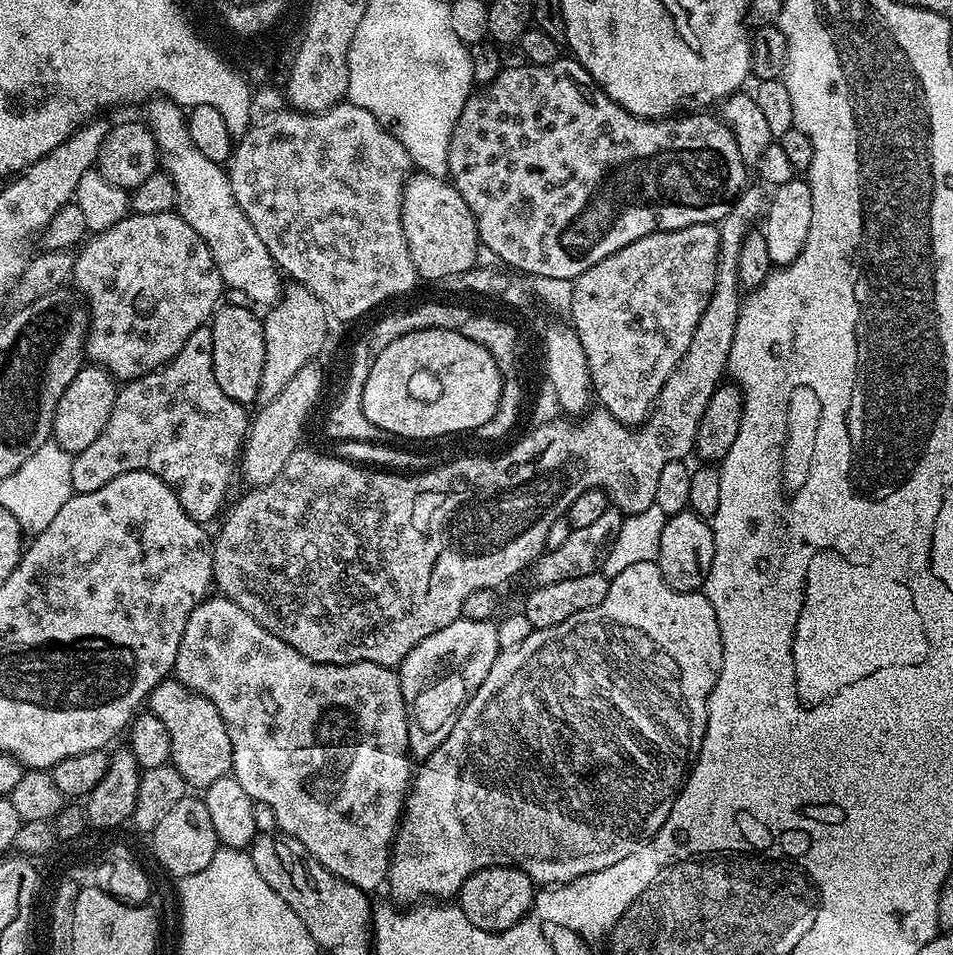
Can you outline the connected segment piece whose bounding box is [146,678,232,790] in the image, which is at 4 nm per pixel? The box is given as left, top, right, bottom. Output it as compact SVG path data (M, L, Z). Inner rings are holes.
M169 678L152 691L146 704L155 716L162 718L162 726L166 726L170 734L170 763L178 770L178 774L182 774L188 785L193 789L203 790L210 786L210 782L218 782L218 778L231 773L230 734L226 730L226 722L222 722L222 714L214 710L214 702L192 692L179 680Z

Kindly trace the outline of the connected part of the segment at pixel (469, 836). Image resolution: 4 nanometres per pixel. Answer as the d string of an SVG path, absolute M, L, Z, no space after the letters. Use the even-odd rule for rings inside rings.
M655 562L626 566L622 574L609 579L606 598L602 598L598 606L582 610L582 614L558 622L558 626L535 629L526 642L503 649L494 666L490 666L490 674L486 674L464 705L458 722L454 722L454 730L446 734L446 742L415 769L408 798L404 801L404 815L392 841L392 858L388 861L386 888L392 891L391 899L412 906L425 898L452 898L470 874L494 866L522 870L536 886L568 884L574 878L606 870L606 866L614 866L614 862L622 862L622 858L634 854L638 845L650 840L662 822L666 822L700 752L708 721L708 699L714 682L720 677L723 653L718 618L703 591L674 590L664 581L660 565Z

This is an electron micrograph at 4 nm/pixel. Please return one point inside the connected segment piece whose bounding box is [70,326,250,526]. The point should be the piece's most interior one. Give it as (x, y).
(176, 423)

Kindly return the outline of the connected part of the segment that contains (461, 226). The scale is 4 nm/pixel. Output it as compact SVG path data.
M417 171L409 175L402 194L402 230L414 270L421 281L435 282L450 274L462 274L474 267L475 251L480 235L470 214L470 206L462 202L462 194L447 179L439 180Z

